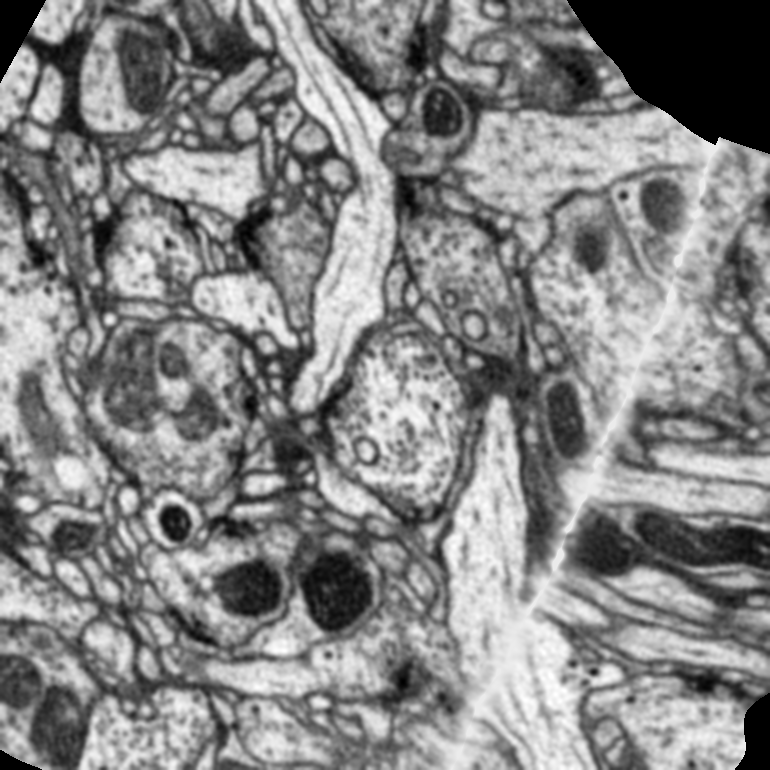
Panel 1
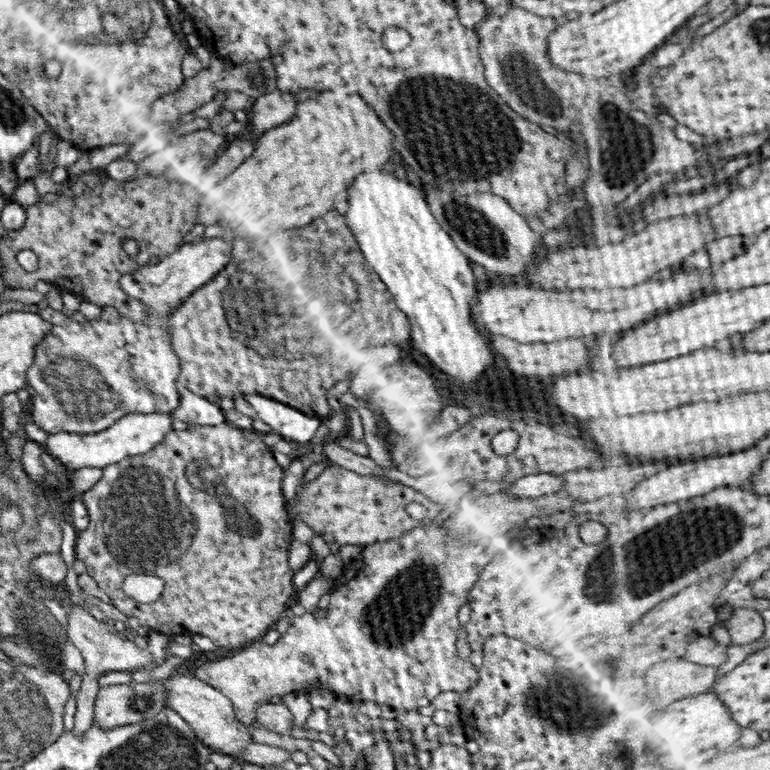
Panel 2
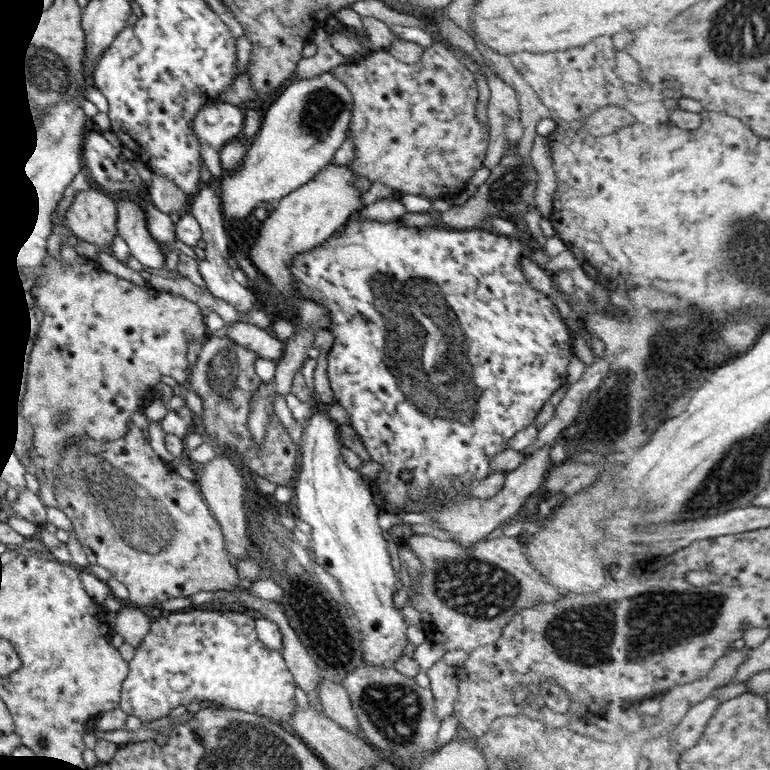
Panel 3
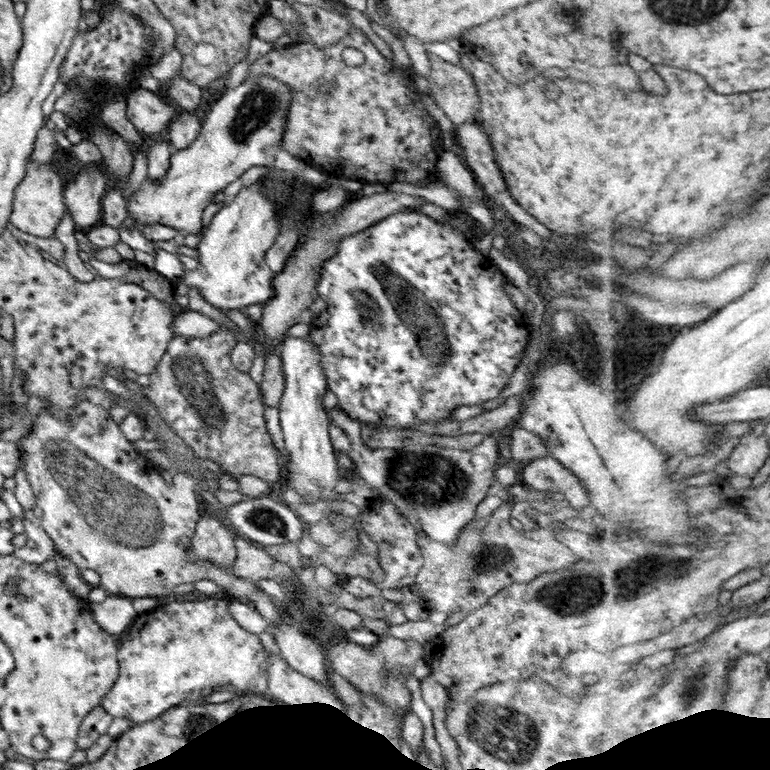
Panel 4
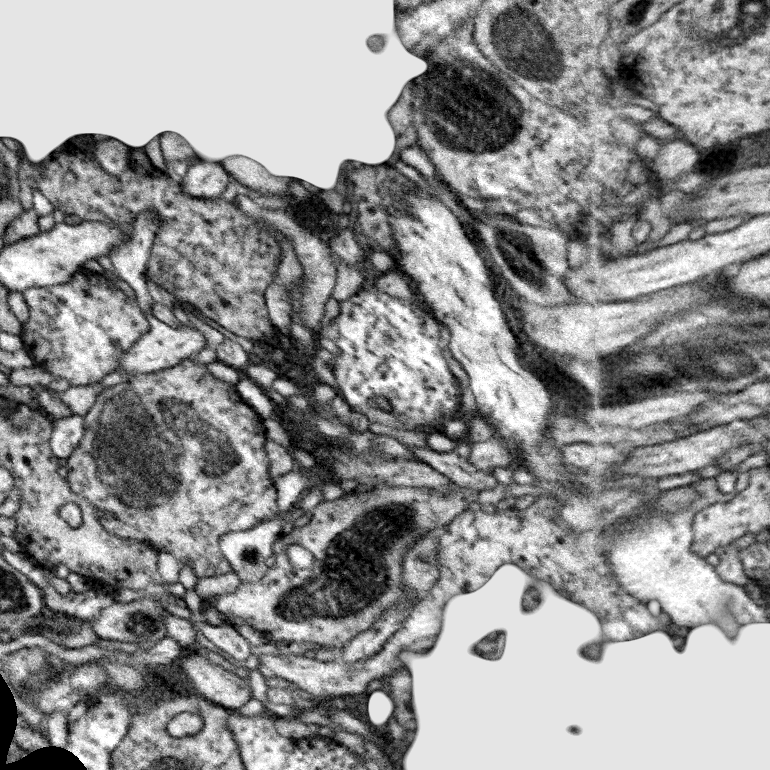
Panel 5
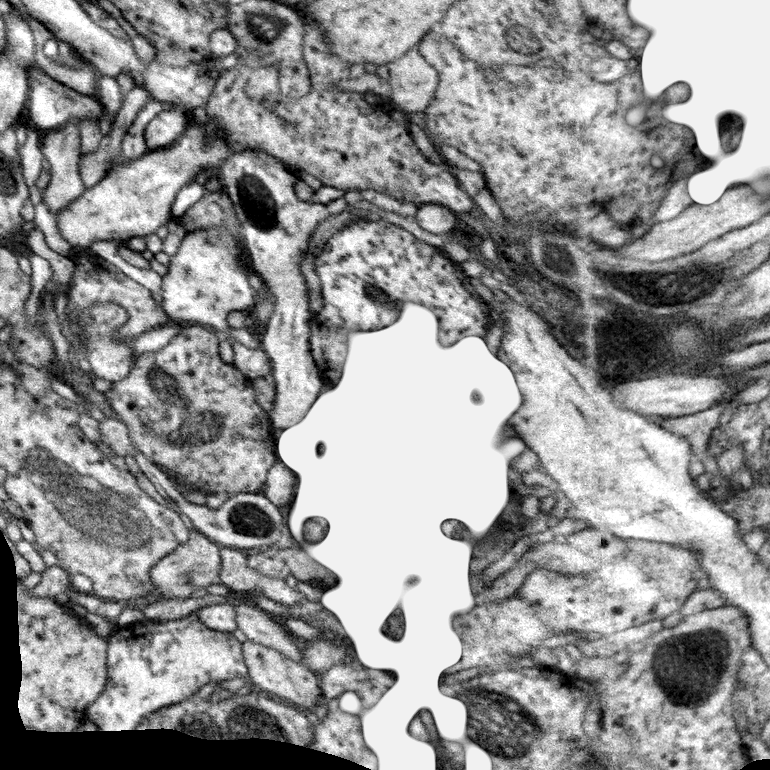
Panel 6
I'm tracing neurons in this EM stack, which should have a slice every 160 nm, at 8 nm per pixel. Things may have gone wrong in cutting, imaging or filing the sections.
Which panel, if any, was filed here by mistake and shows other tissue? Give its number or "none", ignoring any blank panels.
none

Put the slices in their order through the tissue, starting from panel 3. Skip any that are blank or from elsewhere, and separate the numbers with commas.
3, 4, 6, 1, 5, 2

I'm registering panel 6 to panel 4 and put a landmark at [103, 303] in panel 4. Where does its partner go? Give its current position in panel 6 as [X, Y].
[83, 313]

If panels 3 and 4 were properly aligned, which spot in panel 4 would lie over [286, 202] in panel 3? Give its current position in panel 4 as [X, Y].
[244, 188]

